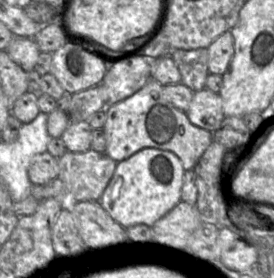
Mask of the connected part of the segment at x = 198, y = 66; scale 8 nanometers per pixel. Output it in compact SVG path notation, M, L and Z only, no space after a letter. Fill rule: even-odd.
M208 49L173 50L172 58L182 77L182 83L193 92L205 88L208 70Z

